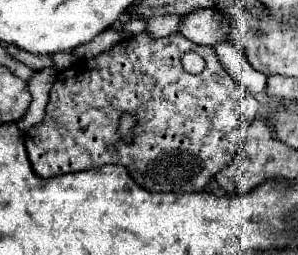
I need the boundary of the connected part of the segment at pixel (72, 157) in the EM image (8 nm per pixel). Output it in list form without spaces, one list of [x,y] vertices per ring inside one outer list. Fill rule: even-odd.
[[[142,32],[120,40],[116,46],[96,56],[92,60],[92,70],[84,64],[76,64],[58,74],[50,90],[46,116],[24,134],[24,142],[32,170],[40,178],[120,164],[148,192],[202,192],[216,172],[228,166],[240,144],[246,140],[246,130],[254,122],[256,110],[258,102],[254,96],[232,80],[210,46],[194,44],[178,32],[158,40]],[[190,50],[206,60],[206,68],[196,76],[188,74],[180,62],[182,54]],[[124,114],[136,118],[130,142],[122,140],[118,132],[118,122]]]

